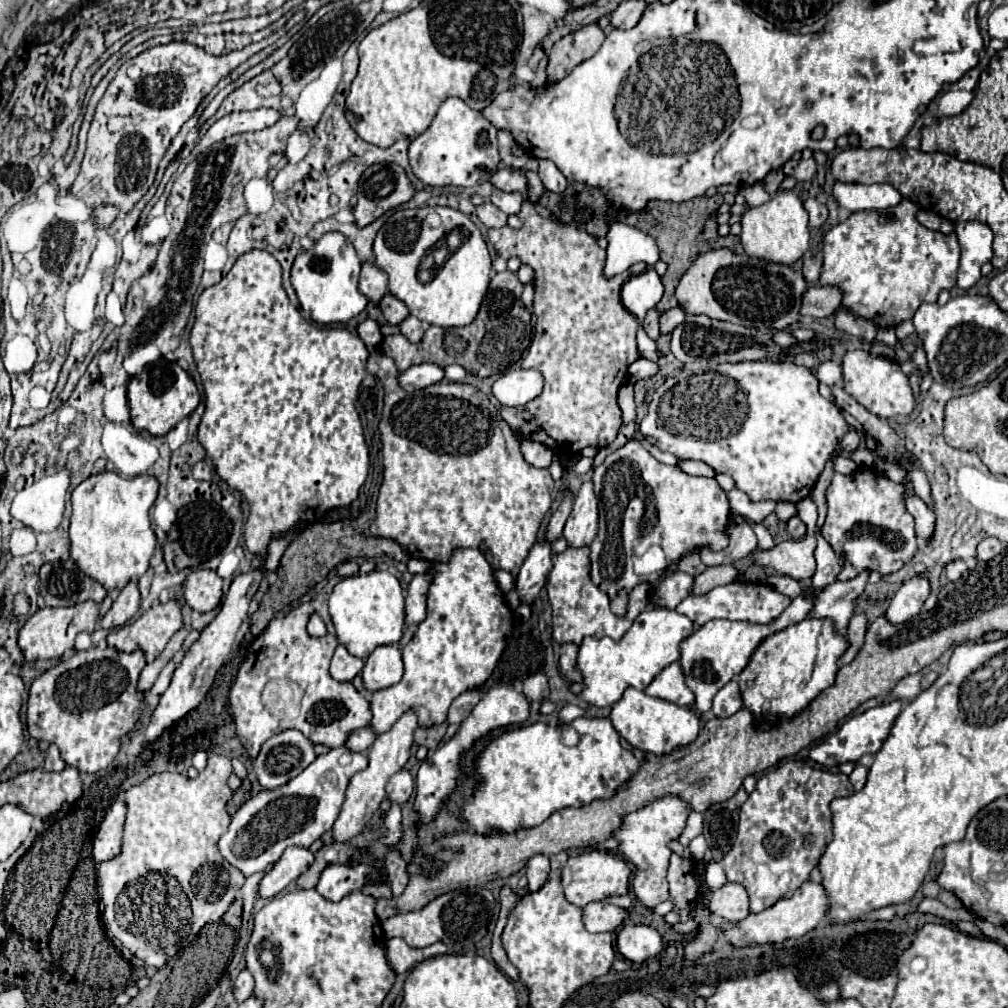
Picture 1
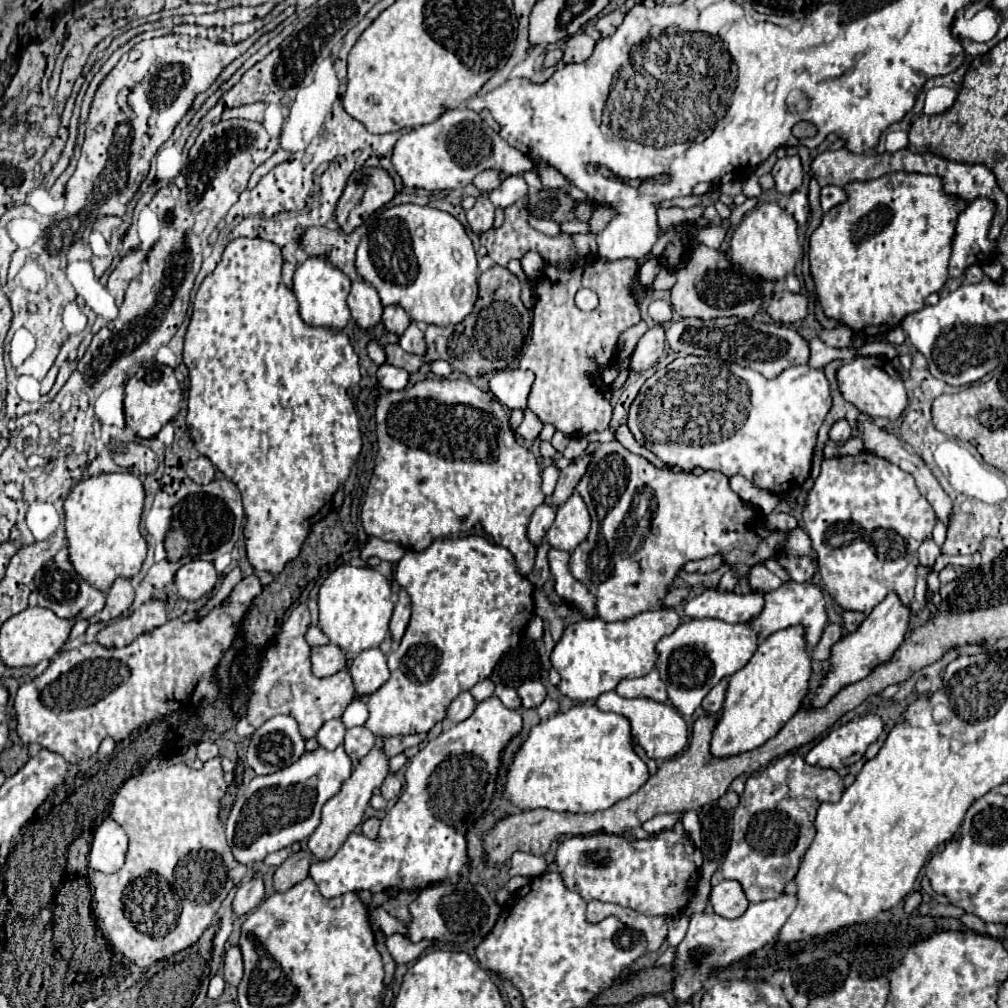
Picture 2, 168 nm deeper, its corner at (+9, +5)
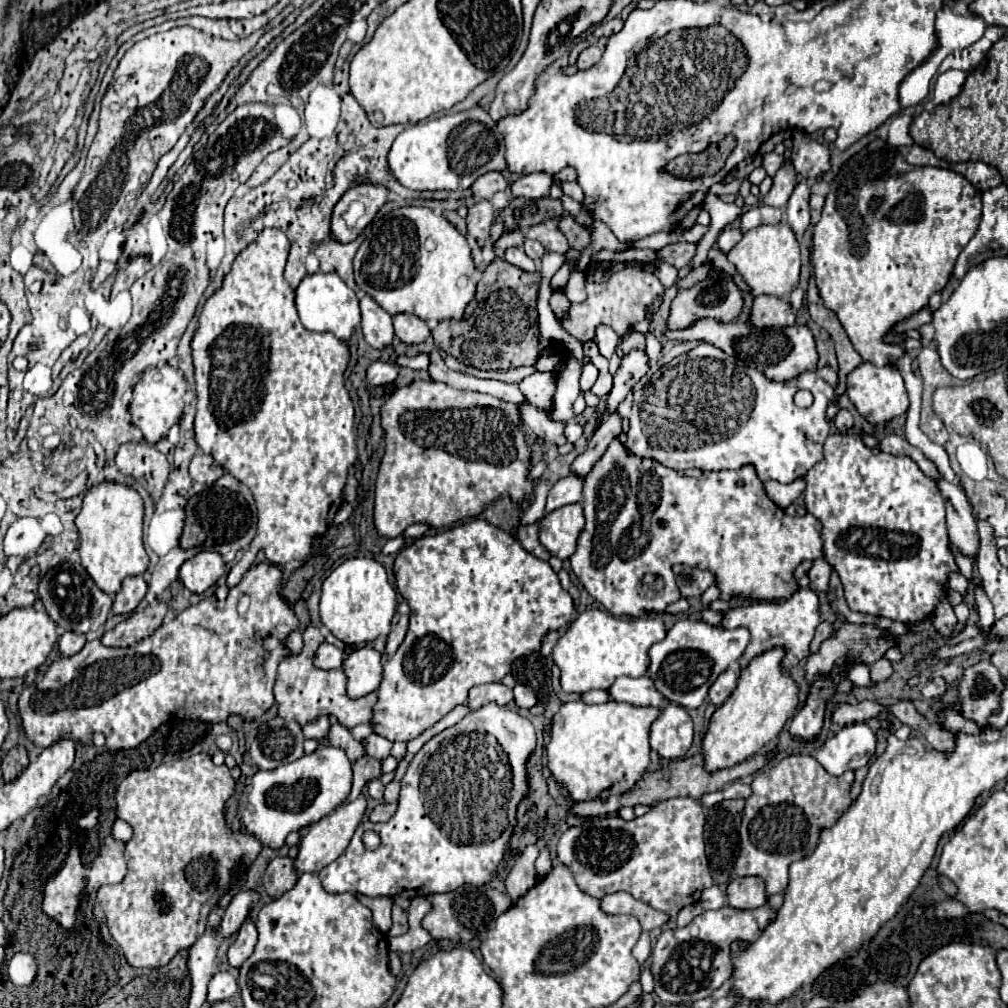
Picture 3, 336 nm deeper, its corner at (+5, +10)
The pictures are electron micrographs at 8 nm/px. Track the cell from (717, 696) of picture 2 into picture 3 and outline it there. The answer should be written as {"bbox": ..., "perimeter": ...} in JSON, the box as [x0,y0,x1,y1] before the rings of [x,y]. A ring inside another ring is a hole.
{"bbox":[709,666,739,706],"perimeter":[[[729,666],[715,682],[713,686],[709,688],[709,700],[715,704],[715,706],[721,706],[729,694],[735,690],[737,686],[737,676],[739,676],[739,668],[735,666]]]}

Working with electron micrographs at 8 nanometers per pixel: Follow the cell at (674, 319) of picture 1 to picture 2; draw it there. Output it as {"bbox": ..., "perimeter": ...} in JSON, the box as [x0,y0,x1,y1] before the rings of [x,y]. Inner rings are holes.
{"bbox":[629,325,665,373],"perimeter":[[[655,325],[639,339],[629,359],[629,373],[643,373],[645,369],[653,367],[653,363],[661,357],[663,347],[665,347],[665,329],[661,325]]]}

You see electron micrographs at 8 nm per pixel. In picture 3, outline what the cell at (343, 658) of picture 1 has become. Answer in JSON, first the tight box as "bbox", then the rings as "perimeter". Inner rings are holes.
{"bbox":[313,642,343,670],"perimeter":[[[323,642],[319,646],[313,662],[321,670],[335,670],[335,668],[341,668],[343,666],[343,652],[337,646]]]}

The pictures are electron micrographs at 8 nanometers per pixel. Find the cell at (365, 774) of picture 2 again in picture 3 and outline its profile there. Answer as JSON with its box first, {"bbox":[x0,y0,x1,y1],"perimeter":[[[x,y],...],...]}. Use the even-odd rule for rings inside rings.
{"bbox":[295,794,367,874],"perimeter":[[[359,794],[357,800],[337,806],[331,814],[327,814],[325,818],[321,818],[313,826],[309,826],[303,840],[301,840],[301,844],[299,844],[299,854],[295,858],[295,870],[299,874],[303,874],[303,872],[319,872],[321,868],[325,868],[327,864],[337,860],[341,856],[341,852],[347,848],[355,828],[363,820],[365,810],[367,810],[367,798],[365,798],[365,794]]]}

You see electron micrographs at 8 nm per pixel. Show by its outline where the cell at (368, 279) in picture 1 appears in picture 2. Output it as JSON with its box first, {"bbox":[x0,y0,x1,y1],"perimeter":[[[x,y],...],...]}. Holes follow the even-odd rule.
{"bbox":[347,279,383,331],"perimeter":[[[357,279],[351,285],[351,293],[349,293],[349,301],[347,303],[349,303],[349,309],[351,309],[351,315],[353,315],[355,323],[363,331],[371,331],[381,321],[383,305],[379,301],[379,295],[363,279]]]}

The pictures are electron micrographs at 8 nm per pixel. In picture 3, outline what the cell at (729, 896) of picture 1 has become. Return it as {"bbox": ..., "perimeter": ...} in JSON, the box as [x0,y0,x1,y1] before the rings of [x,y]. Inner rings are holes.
{"bbox":[727,878,767,908],"perimeter":[[[735,878],[727,886],[727,902],[733,908],[757,908],[767,902],[761,878]]]}

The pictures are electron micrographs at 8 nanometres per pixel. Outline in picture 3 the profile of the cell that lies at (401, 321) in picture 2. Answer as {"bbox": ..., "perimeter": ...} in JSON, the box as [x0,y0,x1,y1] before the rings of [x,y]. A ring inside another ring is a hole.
{"bbox":[393,314,429,344],"perimeter":[[[395,314],[393,316],[393,326],[395,326],[395,334],[403,344],[421,344],[429,338],[429,328],[427,324],[413,316],[413,314]]]}

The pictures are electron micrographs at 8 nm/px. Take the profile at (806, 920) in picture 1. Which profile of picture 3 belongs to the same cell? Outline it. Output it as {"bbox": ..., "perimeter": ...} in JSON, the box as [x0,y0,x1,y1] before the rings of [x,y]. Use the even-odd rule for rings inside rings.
{"bbox":[651,904,777,1004],"perimeter":[[[763,904],[755,910],[737,910],[723,906],[719,910],[707,910],[691,920],[685,928],[665,930],[653,948],[651,972],[655,978],[655,992],[667,1004],[693,1004],[711,996],[733,974],[731,944],[753,944],[763,930],[775,920],[777,910]]]}

